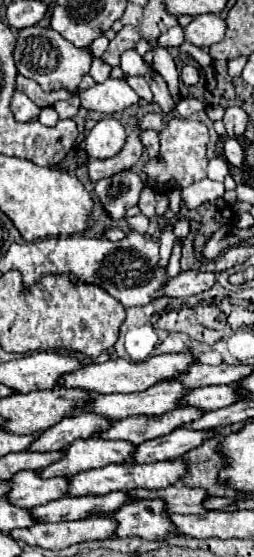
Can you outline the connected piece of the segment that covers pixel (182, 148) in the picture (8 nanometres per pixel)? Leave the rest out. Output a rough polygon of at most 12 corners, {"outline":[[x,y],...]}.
{"outline":[[170,118],[162,160],[144,166],[160,188],[206,178],[208,128]]}

